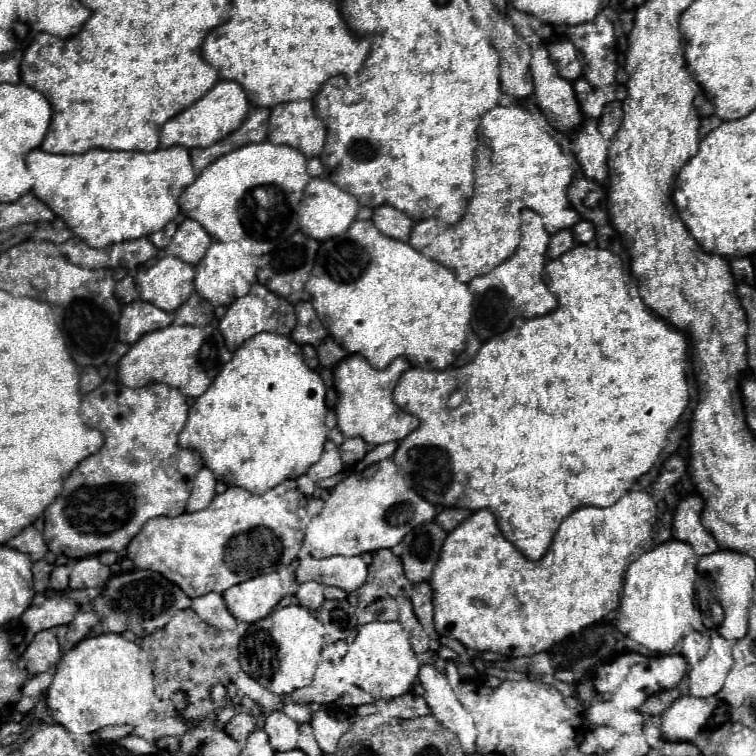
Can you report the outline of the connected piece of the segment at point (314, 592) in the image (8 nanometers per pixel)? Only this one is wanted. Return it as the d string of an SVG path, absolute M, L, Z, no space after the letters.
M302 583L296 593L300 605L310 611L316 611L324 603L324 587L320 583Z

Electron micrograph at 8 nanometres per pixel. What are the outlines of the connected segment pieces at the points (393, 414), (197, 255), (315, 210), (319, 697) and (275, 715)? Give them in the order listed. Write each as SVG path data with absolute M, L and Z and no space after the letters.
M348 355L342 359L342 363L336 367L336 389L340 395L338 403L338 429L346 439L362 439L364 443L376 447L392 441L402 441L406 435L410 435L418 427L418 419L392 401L392 391L406 373L410 363L402 357L394 359L390 367L386 369L374 369L362 355Z
M184 219L172 237L168 251L184 263L196 265L206 257L206 251L212 247L212 243L214 237L196 219Z
M312 177L306 191L304 191L302 205L300 205L300 211L298 211L300 231L304 235L308 235L310 239L316 239L316 241L326 241L326 239L338 237L338 235L348 231L352 221L356 221L358 209L360 209L360 203L354 195L350 195L348 191L342 191L342 187L338 187L332 181Z
M322 661L318 665L314 681L308 687L294 691L290 695L290 699L292 699L292 703L302 703L302 705L310 705L310 703L326 705L326 703L334 703L336 699L340 699L344 689L346 689L346 685L342 679L340 665Z
M272 711L266 717L266 727L264 731L270 737L270 745L274 751L292 751L296 749L298 743L298 723L288 719L280 711Z

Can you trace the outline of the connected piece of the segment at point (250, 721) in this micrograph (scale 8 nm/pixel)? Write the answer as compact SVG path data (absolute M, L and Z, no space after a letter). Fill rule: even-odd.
M236 713L228 723L226 723L226 731L238 741L240 747L246 745L248 735L254 729L254 717L250 713Z

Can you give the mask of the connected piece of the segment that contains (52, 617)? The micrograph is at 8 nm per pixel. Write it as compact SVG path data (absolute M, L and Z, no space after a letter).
M66 597L46 599L44 601L44 629L70 623L76 611L78 611L78 607Z

